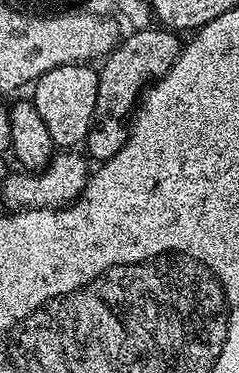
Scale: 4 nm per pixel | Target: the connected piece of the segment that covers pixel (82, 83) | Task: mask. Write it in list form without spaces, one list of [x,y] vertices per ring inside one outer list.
[[[73,62],[52,72],[43,72],[37,82],[33,83],[32,101],[36,112],[44,120],[55,147],[78,148],[85,143],[92,116],[96,112],[96,88],[98,87],[98,70],[93,65]]]

